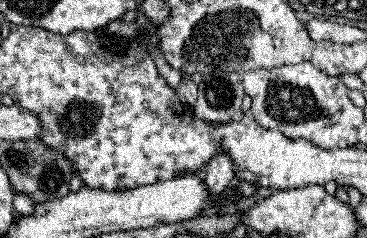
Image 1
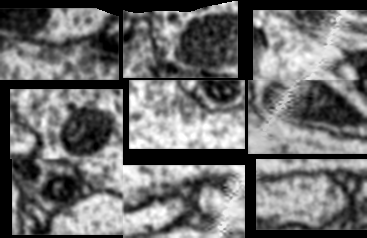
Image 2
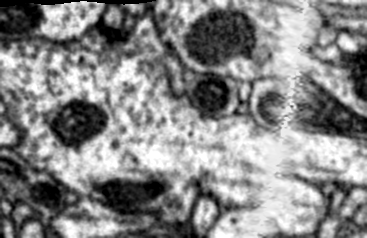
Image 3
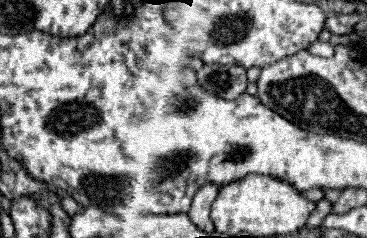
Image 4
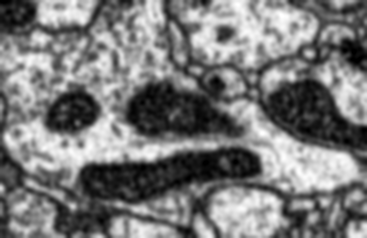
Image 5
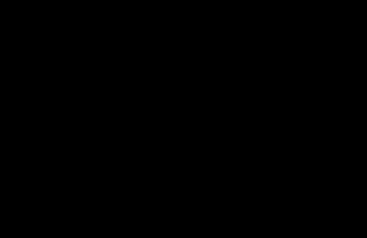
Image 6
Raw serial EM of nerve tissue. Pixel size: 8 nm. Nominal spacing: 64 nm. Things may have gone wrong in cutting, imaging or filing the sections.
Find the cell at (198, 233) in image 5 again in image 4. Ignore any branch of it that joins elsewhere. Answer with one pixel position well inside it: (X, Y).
(205, 197)

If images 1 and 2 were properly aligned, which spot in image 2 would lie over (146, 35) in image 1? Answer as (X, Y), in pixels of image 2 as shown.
(136, 37)

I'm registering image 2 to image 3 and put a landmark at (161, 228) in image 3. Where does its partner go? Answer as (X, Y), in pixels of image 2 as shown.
(161, 230)

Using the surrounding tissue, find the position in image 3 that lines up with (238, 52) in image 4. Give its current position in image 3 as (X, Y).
(230, 60)

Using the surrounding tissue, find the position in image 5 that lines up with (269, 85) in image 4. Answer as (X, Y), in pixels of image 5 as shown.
(266, 93)

